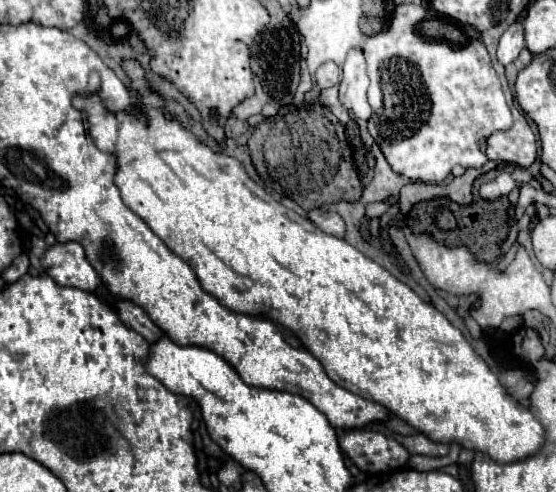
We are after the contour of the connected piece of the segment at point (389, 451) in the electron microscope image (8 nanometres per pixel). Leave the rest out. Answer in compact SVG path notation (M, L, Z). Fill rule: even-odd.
M355 429L339 433L341 451L367 473L389 473L403 469L407 463L407 449L393 437L369 429Z

